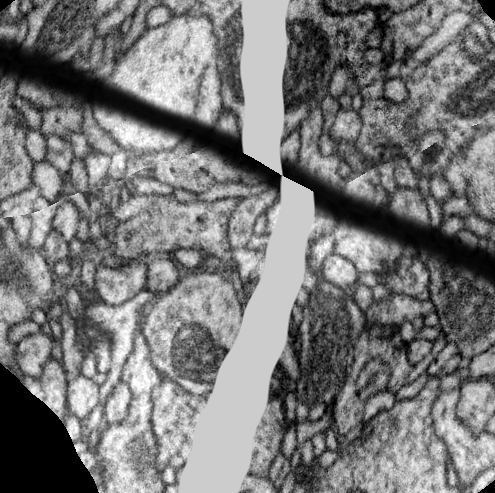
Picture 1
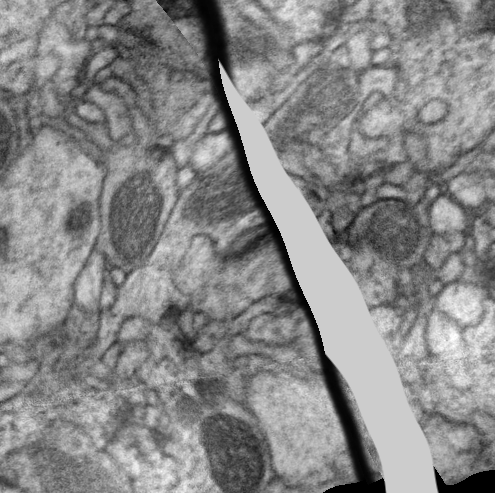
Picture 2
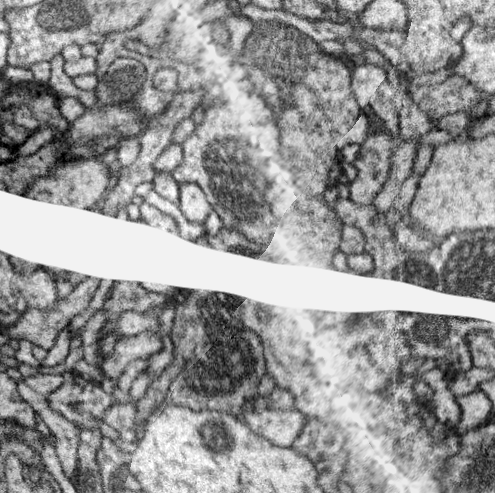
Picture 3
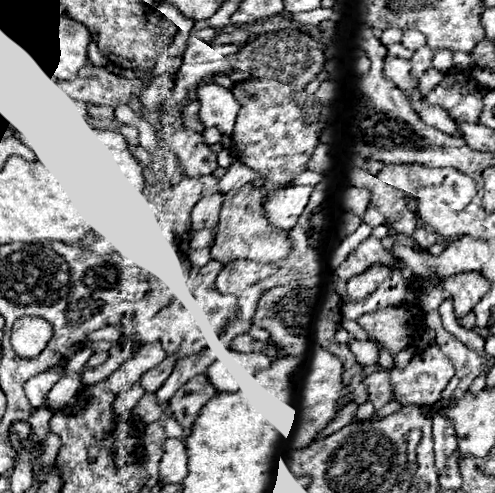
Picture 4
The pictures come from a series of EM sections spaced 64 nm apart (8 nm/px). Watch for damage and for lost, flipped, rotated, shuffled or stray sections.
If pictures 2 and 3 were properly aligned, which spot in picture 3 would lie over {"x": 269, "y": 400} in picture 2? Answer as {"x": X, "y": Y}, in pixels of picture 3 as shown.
{"x": 435, "y": 216}

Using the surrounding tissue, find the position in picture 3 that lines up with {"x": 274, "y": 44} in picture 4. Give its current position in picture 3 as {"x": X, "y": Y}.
{"x": 287, "y": 41}

